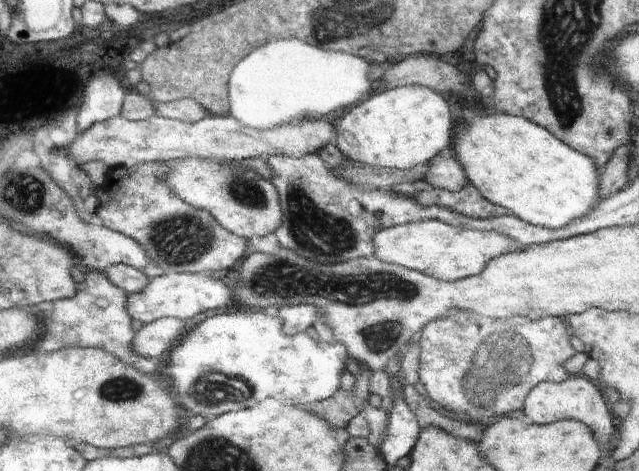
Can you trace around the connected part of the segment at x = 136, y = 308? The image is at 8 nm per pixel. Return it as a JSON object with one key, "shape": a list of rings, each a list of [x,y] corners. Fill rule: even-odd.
{"shape":[[[165,272],[150,279],[137,293],[128,294],[126,311],[133,321],[148,324],[160,318],[177,318],[181,321],[193,319],[203,311],[228,310],[225,305],[231,301],[231,291],[217,279],[207,279],[187,272]]]}

